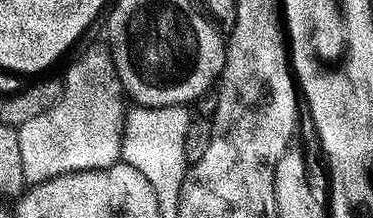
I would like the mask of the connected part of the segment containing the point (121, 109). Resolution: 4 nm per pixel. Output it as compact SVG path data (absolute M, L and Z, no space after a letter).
M105 42L93 44L63 75L59 102L55 102L55 106L51 106L47 114L39 114L39 118L31 118L31 122L23 122L23 126L17 129L19 154L23 154L26 181L54 180L72 172L98 172L101 168L109 168L118 163L121 160L126 113L127 97L117 77L109 45Z

